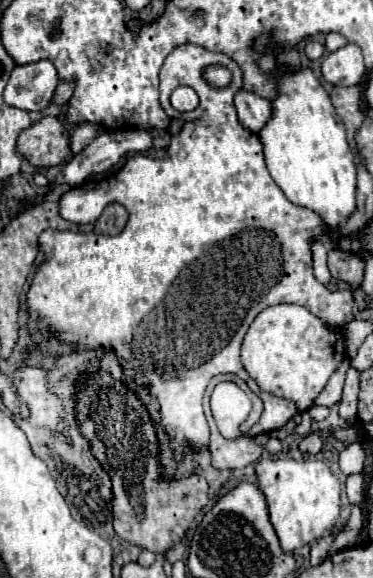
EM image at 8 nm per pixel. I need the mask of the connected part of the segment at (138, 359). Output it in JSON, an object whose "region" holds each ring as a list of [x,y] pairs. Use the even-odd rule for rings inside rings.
{"region":[[[182,44],[178,46],[162,64],[159,72],[159,91],[160,104],[169,117],[181,119],[184,121],[184,128],[178,136],[172,138],[170,146],[168,146],[168,156],[164,160],[156,160],[156,158],[148,158],[144,154],[136,154],[132,156],[124,168],[120,172],[116,172],[114,176],[106,180],[102,180],[98,186],[94,188],[86,188],[86,186],[76,186],[68,192],[62,194],[60,198],[60,216],[75,224],[87,224],[96,221],[102,214],[104,208],[112,202],[122,204],[128,210],[128,224],[126,228],[116,234],[116,236],[102,236],[102,234],[84,234],[84,232],[60,232],[60,230],[44,230],[40,234],[40,248],[46,256],[46,260],[36,268],[36,274],[32,278],[30,290],[26,294],[26,314],[28,314],[28,332],[36,334],[42,330],[48,330],[50,334],[54,334],[60,342],[64,344],[72,344],[76,348],[84,348],[84,350],[92,350],[92,348],[106,348],[106,350],[114,350],[114,354],[118,356],[118,362],[124,370],[126,376],[132,376],[134,382],[144,384],[150,388],[150,394],[156,396],[158,404],[160,404],[160,424],[164,426],[166,434],[170,436],[170,446],[174,452],[174,458],[180,462],[184,460],[188,454],[194,454],[200,448],[208,446],[208,422],[204,418],[204,410],[202,410],[202,396],[204,390],[210,382],[210,378],[214,374],[248,374],[240,362],[240,346],[244,340],[244,334],[248,330],[248,326],[252,324],[252,320],[266,308],[266,306],[274,306],[274,304],[298,304],[308,308],[314,316],[318,316],[326,326],[330,328],[344,328],[350,320],[352,320],[352,306],[354,306],[353,290],[350,288],[330,291],[324,284],[320,284],[312,272],[312,250],[310,250],[310,238],[314,238],[316,234],[320,234],[322,230],[328,230],[322,222],[322,218],[302,206],[292,204],[284,192],[278,188],[278,184],[272,180],[266,164],[264,164],[264,154],[262,154],[262,142],[258,138],[258,134],[248,132],[238,116],[236,116],[236,108],[234,108],[234,94],[242,88],[242,70],[240,66],[226,54],[222,52],[210,52],[202,46],[196,44]],[[210,64],[224,64],[226,68],[232,70],[232,84],[228,88],[210,88],[204,78],[202,78],[202,68],[210,66]],[[176,86],[190,86],[196,90],[196,94],[200,96],[200,104],[196,110],[192,112],[178,112],[170,106],[170,94]],[[184,442],[190,442],[194,448],[184,448]]]}

